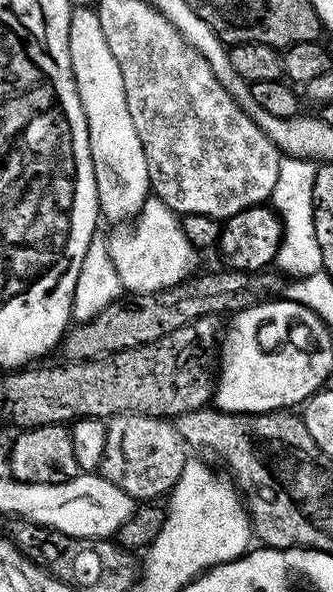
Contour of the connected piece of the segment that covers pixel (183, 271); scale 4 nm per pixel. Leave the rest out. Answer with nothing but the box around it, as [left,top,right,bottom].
[108,196,194,294]

